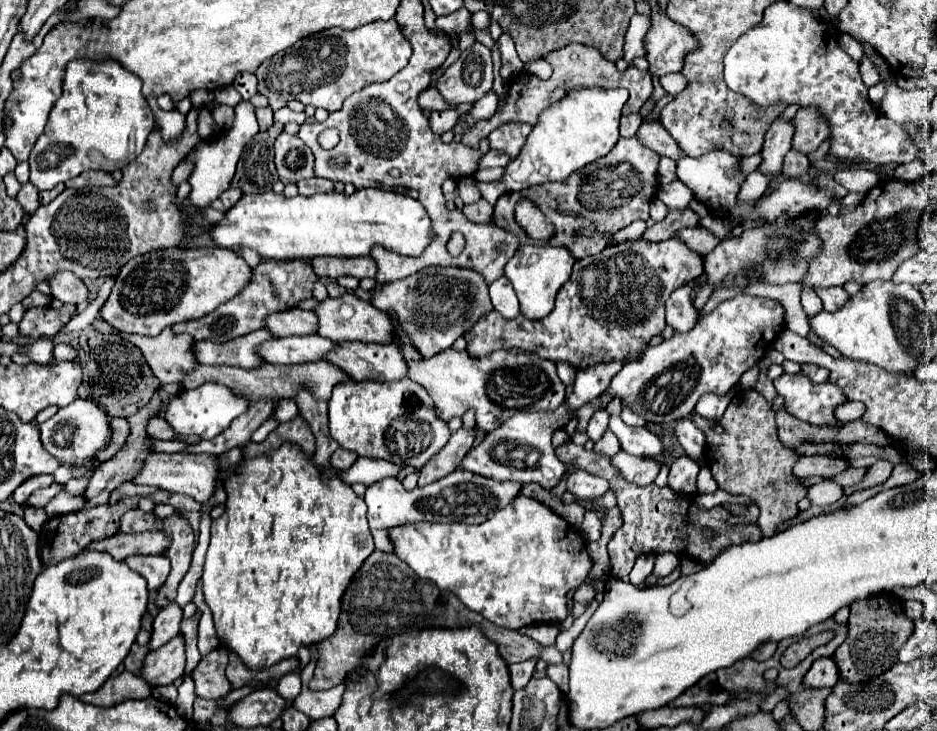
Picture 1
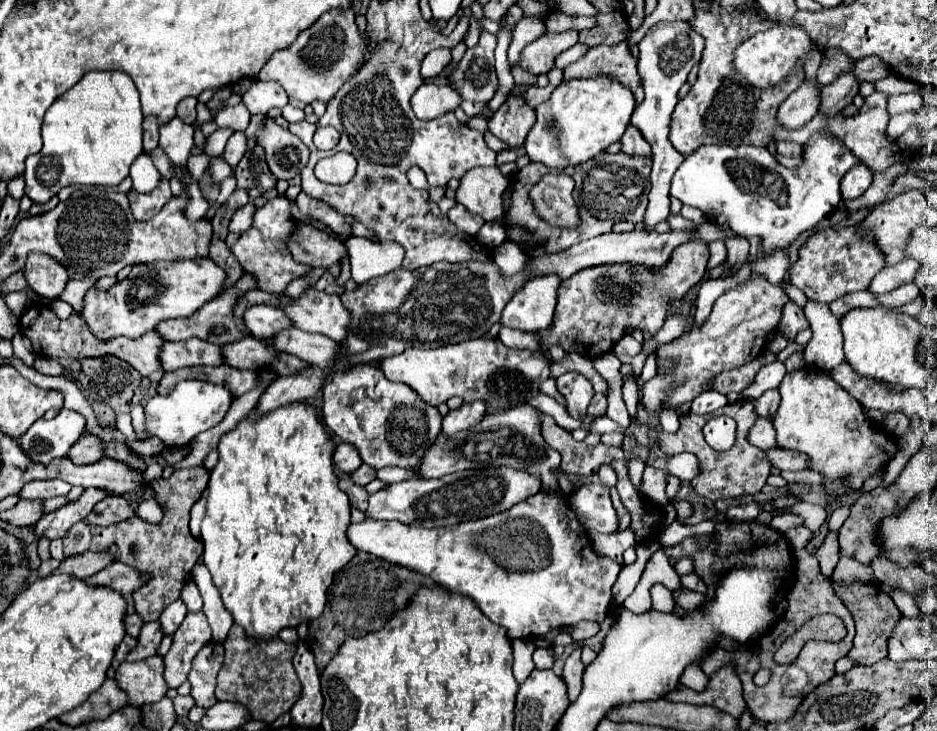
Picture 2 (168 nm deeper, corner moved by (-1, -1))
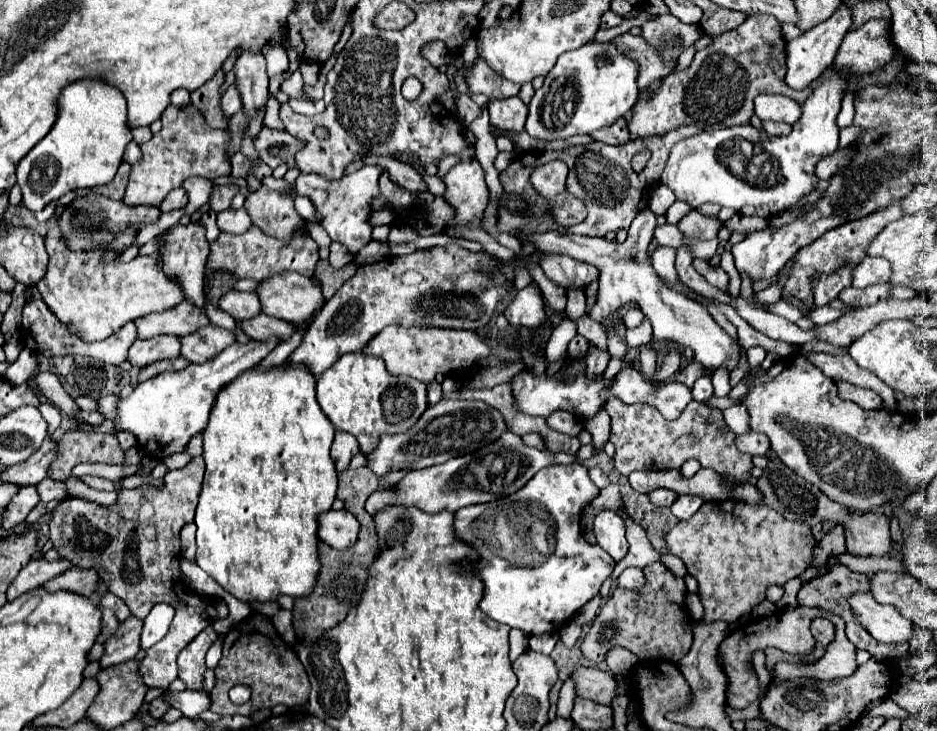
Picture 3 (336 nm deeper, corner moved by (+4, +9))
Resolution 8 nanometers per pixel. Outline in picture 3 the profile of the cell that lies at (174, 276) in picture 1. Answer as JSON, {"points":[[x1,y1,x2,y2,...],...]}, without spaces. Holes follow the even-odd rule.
{"points":[[53,215,47,221,45,247,49,253,49,265,45,277,35,287,49,311,57,315,59,321,79,339,87,343,107,339,125,323,149,313,171,309,183,301,181,289,165,277,161,269,161,257,139,255,129,263,119,263,117,259,103,261,105,251,121,253,125,247,131,246,136,236,137,231,127,227,105,247,101,245,89,251,71,251,67,249,65,237,61,237,61,229,57,229,57,217]]}

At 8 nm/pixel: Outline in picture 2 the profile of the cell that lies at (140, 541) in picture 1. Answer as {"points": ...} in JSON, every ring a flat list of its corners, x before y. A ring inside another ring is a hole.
{"points":[[86,551,82,555,74,555,74,557,66,557,60,567,56,569,56,573,72,573,78,579,88,579,90,575,102,571,102,567,108,567,110,563,114,563,116,559,110,559,110,555,106,555,106,551]]}

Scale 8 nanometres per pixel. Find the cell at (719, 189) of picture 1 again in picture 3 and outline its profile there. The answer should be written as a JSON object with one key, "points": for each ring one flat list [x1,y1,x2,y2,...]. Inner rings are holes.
{"points":[[831,67,829,75,823,79,821,85,813,89,813,93,803,103,803,115,793,125,793,131,787,137,769,137,761,139,755,135,751,143,759,143,763,151,771,159,771,185,769,187,755,187,753,183,739,179,733,175,721,159,721,151,727,149,731,141,741,139,741,127,729,127,723,131,707,131,693,137,687,137,673,145,669,151,667,165,661,175,661,183,667,185,679,201,689,203,697,209,703,203,719,203,721,207,731,207,741,215,757,215,757,217,775,217,777,213,787,211,793,203,797,203,803,195,813,191,817,177,813,175,815,163,821,157,827,157,837,151,839,143,839,127,835,117,841,111,841,101,847,91,847,77,845,73,837,73]]}

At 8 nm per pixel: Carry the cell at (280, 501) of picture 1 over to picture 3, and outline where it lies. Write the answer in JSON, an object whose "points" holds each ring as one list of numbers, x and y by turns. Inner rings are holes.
{"points":[[283,363,273,369,261,371,261,369,247,369,243,371,233,383,225,385,225,389,219,391,211,415,209,425,203,431,203,459,205,459,205,481,199,495,199,505,195,513,195,525,197,525,197,565,209,573,223,589,233,593,235,597,251,603,251,601,275,601,277,595,289,595,289,597,305,597,313,591,317,571,319,571,319,555,317,555,317,517,323,511,331,509,331,503,335,501,337,491,337,471,335,463,329,457,329,447,333,441,333,425,327,419,327,415,321,411,319,403,315,401,315,375,309,371,307,365,301,363]]}

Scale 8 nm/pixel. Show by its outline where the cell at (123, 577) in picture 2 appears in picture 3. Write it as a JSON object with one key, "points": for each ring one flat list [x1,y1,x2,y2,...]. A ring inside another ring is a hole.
{"points":[[67,569,57,577,49,579,43,589,49,593,57,593,59,589,69,589,71,593,89,597,95,591,95,583,99,583,99,575,91,569]]}

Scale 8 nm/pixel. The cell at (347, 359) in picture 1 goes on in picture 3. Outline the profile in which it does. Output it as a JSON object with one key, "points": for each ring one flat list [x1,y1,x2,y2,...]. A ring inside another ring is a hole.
{"points":[[259,313,257,317,239,321,239,327,241,327,241,331,243,331,249,339,257,339,257,341,265,341,265,339,271,337,271,335,277,335,277,337,285,339,285,337,289,337,289,333,293,333,293,329,295,329,293,323,279,321,279,319,275,319,275,317,265,315,265,313]]}

